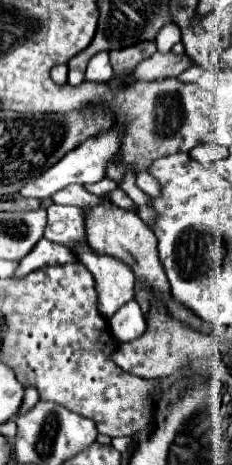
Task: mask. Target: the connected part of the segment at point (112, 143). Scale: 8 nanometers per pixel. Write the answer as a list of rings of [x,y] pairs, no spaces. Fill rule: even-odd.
[[[113,128],[97,138],[87,138],[81,146],[77,146],[75,150],[71,150],[65,158],[61,158],[55,166],[51,166],[47,172],[43,172],[39,178],[27,182],[19,194],[23,198],[39,198],[39,200],[45,200],[45,198],[51,198],[57,190],[69,186],[69,184],[93,184],[93,182],[99,182],[101,178],[105,178],[105,168],[107,168],[107,162],[109,158],[117,152],[119,148],[119,132]]]

